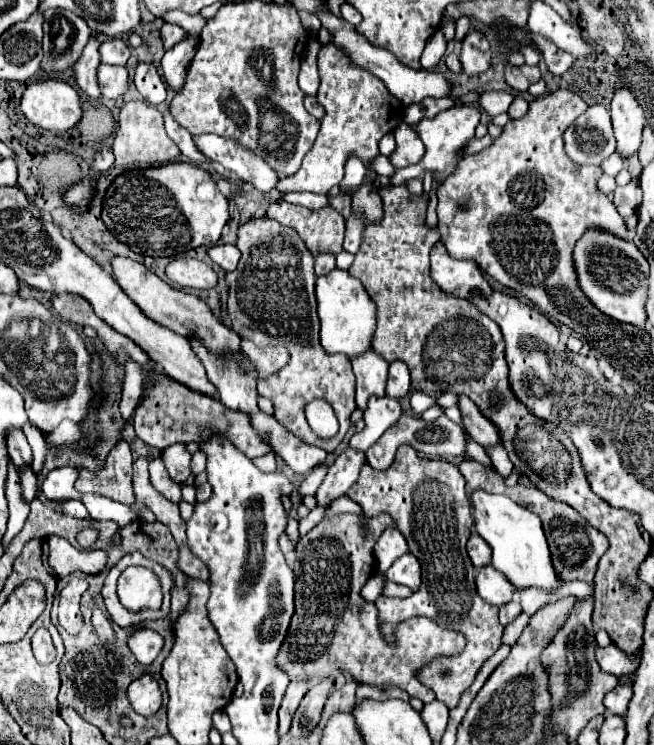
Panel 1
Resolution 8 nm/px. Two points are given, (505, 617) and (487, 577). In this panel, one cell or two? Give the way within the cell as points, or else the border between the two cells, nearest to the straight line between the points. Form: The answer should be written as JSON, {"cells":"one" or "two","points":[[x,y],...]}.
{"cells":"two","points":[[499,607],[502,606],[502,604],[506,604],[506,602],[511,602],[515,598]]}

